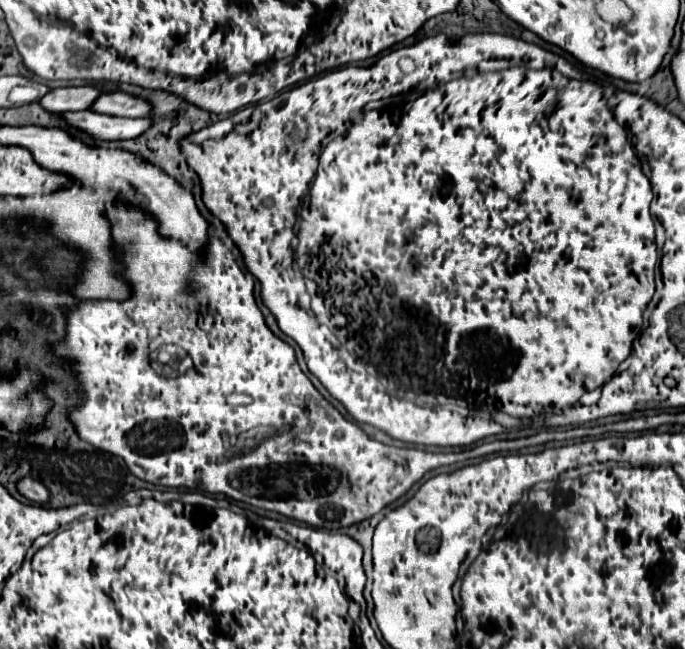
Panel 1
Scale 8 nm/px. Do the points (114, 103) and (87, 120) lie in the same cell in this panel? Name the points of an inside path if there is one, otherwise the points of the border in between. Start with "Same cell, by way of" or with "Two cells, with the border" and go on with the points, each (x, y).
Two cells, with the border (91, 109), (93, 112), (100, 112), (101, 114), (110, 114), (114, 117), (121, 118), (150, 117)

